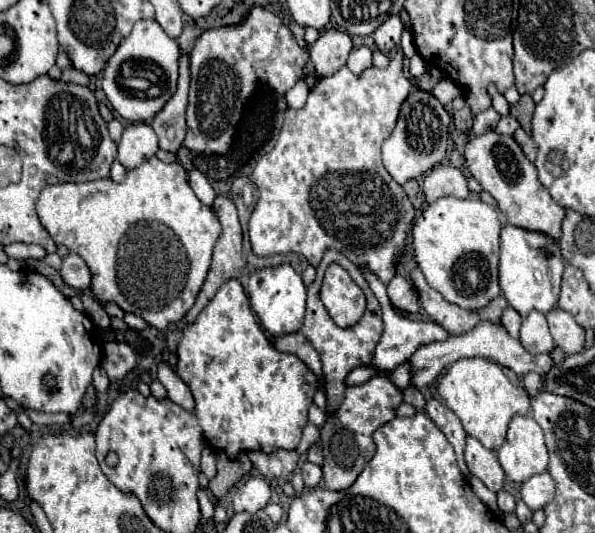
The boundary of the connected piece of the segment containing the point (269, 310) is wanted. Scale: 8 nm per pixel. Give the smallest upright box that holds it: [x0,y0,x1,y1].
[246,264,306,336]

